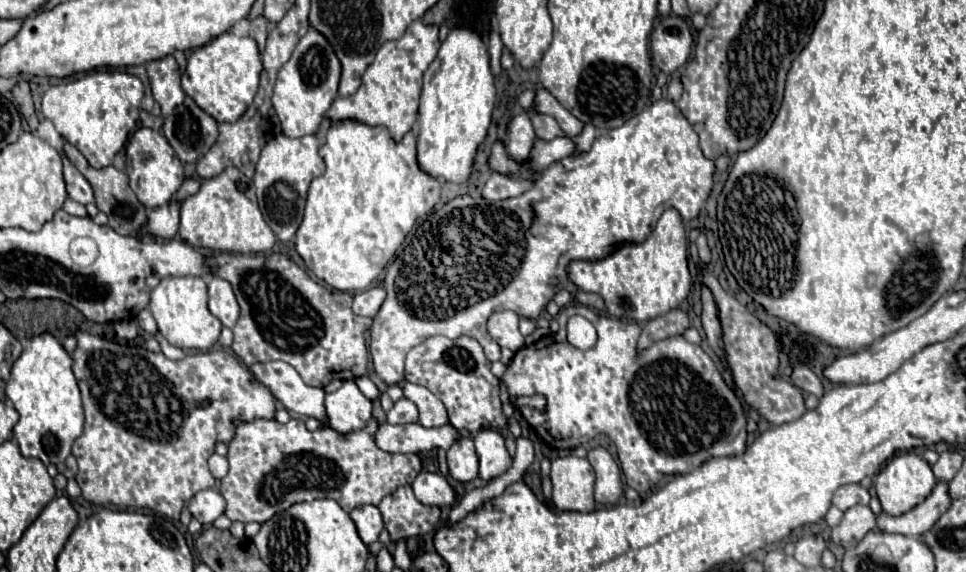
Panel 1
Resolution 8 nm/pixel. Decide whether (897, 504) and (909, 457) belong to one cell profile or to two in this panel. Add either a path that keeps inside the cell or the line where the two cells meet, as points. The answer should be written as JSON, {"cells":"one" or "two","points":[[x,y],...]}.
{"cells":"one","points":[[902,464]]}

